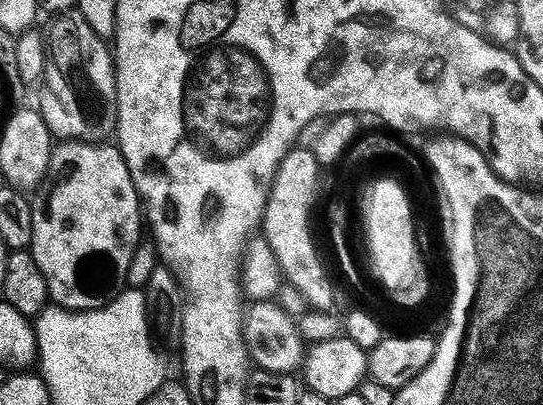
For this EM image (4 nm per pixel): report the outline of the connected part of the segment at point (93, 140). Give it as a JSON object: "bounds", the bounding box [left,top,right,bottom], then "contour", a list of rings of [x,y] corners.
{"bounds":[43,16,117,144],"contour":[[[61,16],[56,19],[57,22],[54,24],[50,30],[47,30],[47,46],[57,46],[57,50],[48,50],[49,55],[47,56],[47,64],[45,65],[45,76],[43,79],[44,85],[49,85],[49,90],[53,93],[53,98],[57,103],[54,104],[53,118],[48,119],[48,124],[50,130],[56,132],[62,139],[73,140],[77,139],[82,142],[87,142],[90,144],[101,144],[106,141],[105,138],[114,133],[117,129],[117,68],[115,65],[114,55],[111,53],[110,47],[109,50],[107,47],[106,39],[100,38],[98,34],[91,28],[91,24],[87,24],[87,20],[83,20],[80,16]]]}

